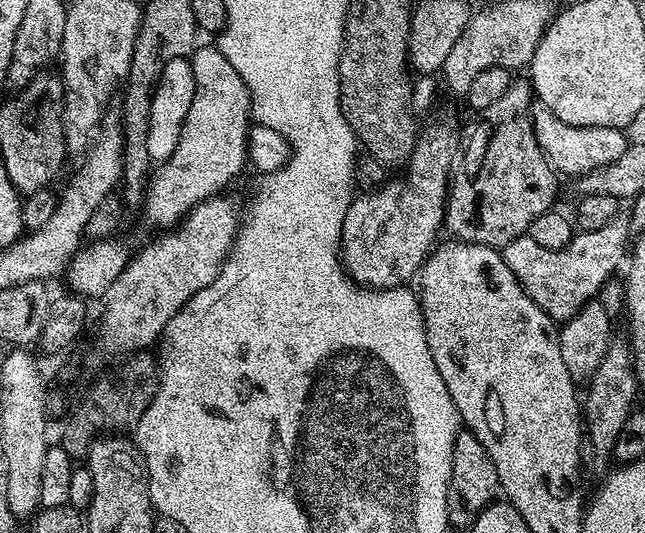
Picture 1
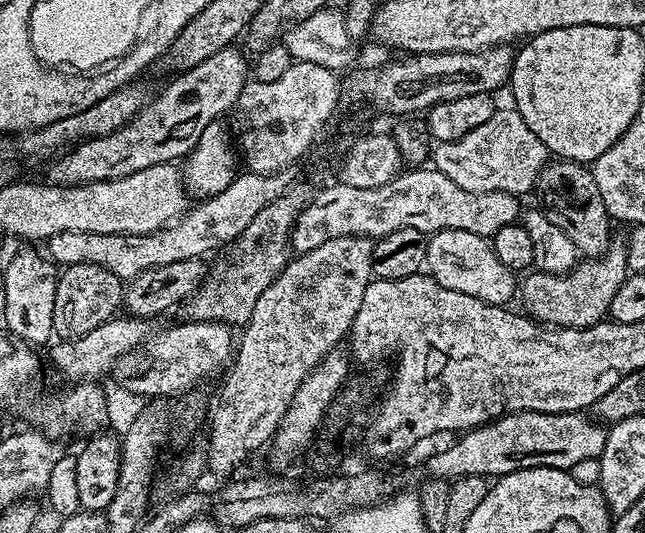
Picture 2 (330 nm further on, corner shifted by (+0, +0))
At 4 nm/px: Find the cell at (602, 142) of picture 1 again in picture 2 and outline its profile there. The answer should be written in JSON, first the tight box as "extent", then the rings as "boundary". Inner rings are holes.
{"extent":[431,107,550,197],"boundary":[[[501,107],[490,118],[490,122],[482,122],[478,130],[470,130],[466,138],[458,138],[454,142],[439,142],[431,153],[431,163],[446,178],[458,182],[462,190],[467,192],[509,192],[514,197],[523,197],[523,192],[532,192],[537,187],[540,172],[550,160],[550,153],[546,145],[526,126],[522,114],[515,107]]]}

